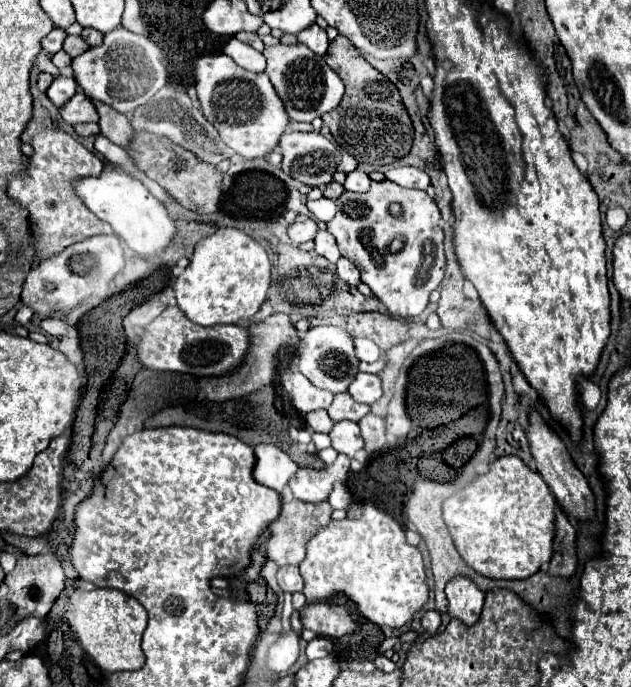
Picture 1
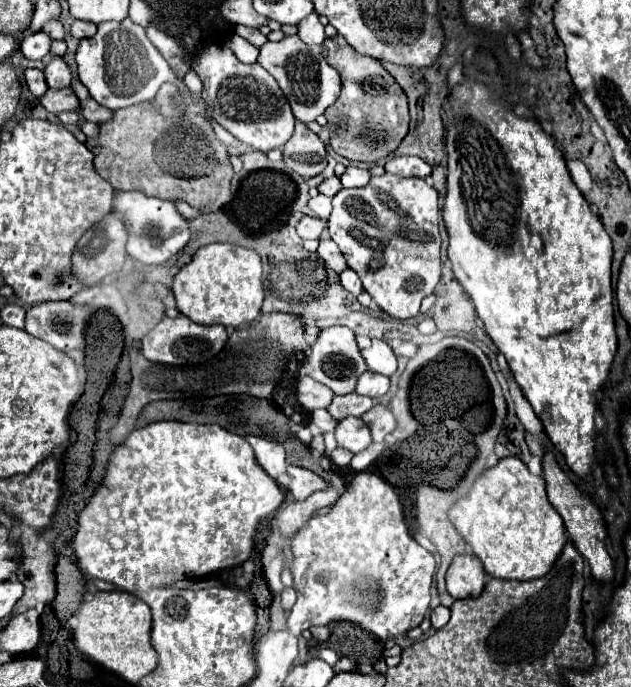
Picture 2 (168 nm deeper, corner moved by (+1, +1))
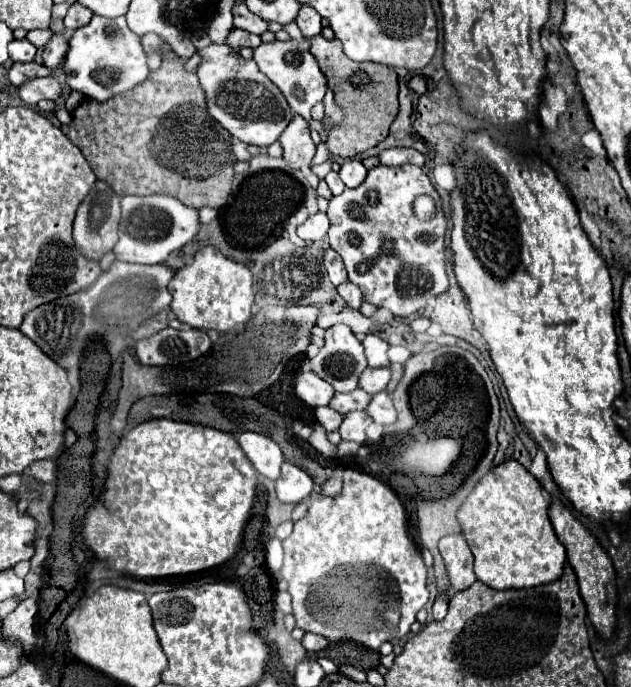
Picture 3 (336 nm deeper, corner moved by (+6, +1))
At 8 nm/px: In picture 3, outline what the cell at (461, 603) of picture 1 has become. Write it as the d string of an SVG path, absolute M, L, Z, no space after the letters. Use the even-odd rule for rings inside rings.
M446 535L440 539L440 555L446 561L450 585L454 591L462 591L470 587L476 581L476 575L472 571L472 553L466 543L466 539L458 535Z

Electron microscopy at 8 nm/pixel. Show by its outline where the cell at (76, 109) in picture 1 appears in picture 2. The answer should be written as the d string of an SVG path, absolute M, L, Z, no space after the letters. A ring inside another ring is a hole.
M65 87L61 91L47 91L41 97L41 105L53 115L59 115L63 111L79 111L81 109L81 103L79 103L77 95L71 91L71 87Z

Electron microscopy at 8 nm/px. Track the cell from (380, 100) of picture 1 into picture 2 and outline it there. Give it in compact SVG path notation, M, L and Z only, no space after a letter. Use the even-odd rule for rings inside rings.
M343 35L325 39L323 57L339 71L343 83L337 103L325 111L327 131L331 133L331 147L351 161L375 163L389 157L409 131L409 109L403 89L379 65L379 61L367 55L359 55Z

